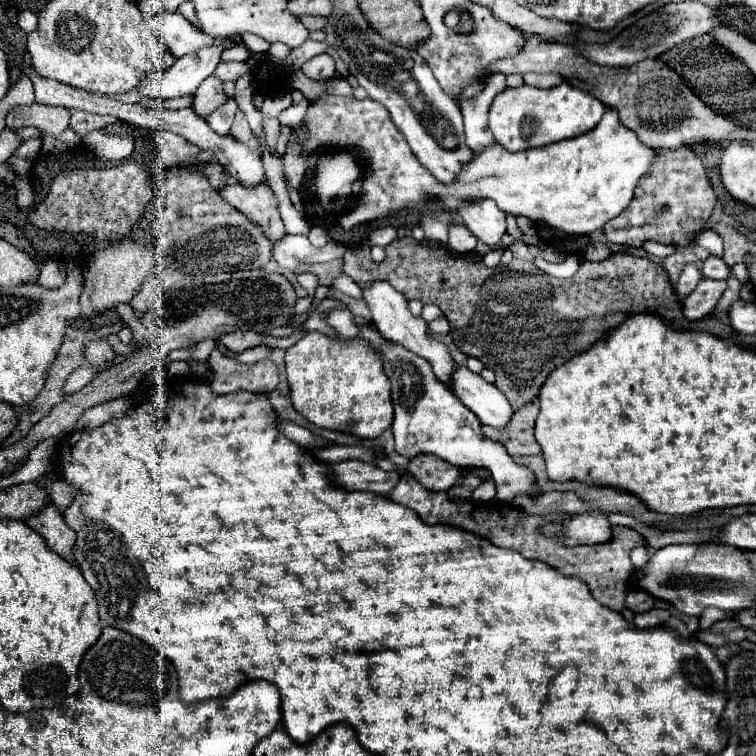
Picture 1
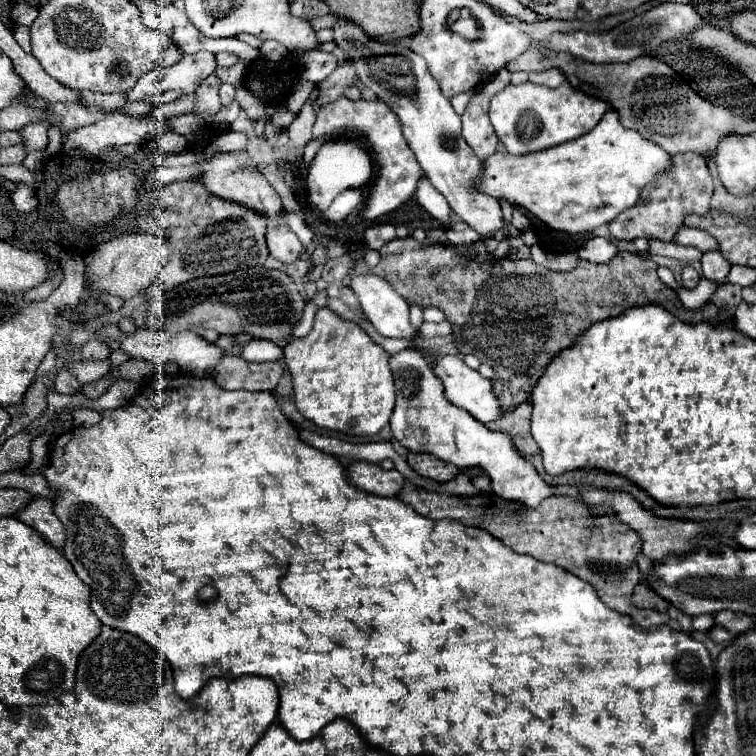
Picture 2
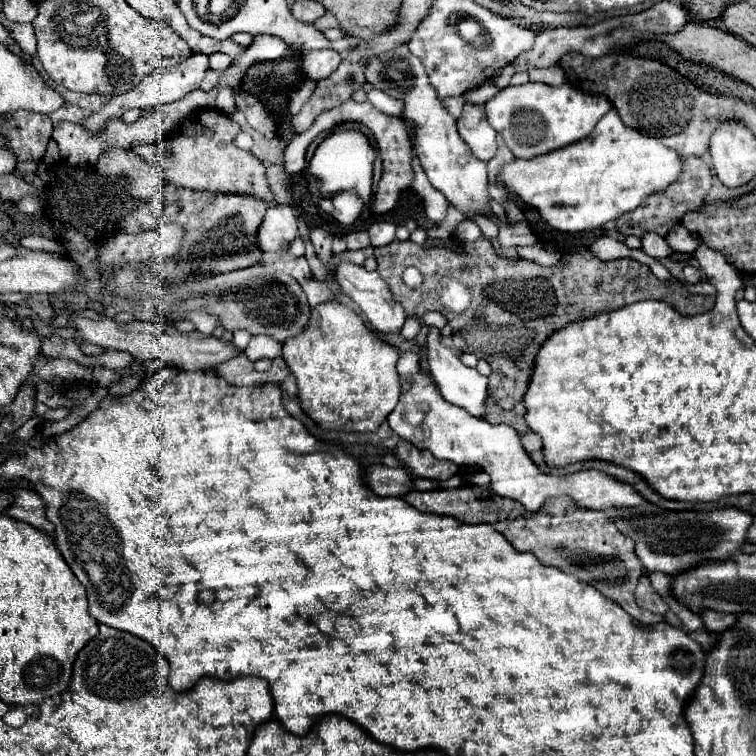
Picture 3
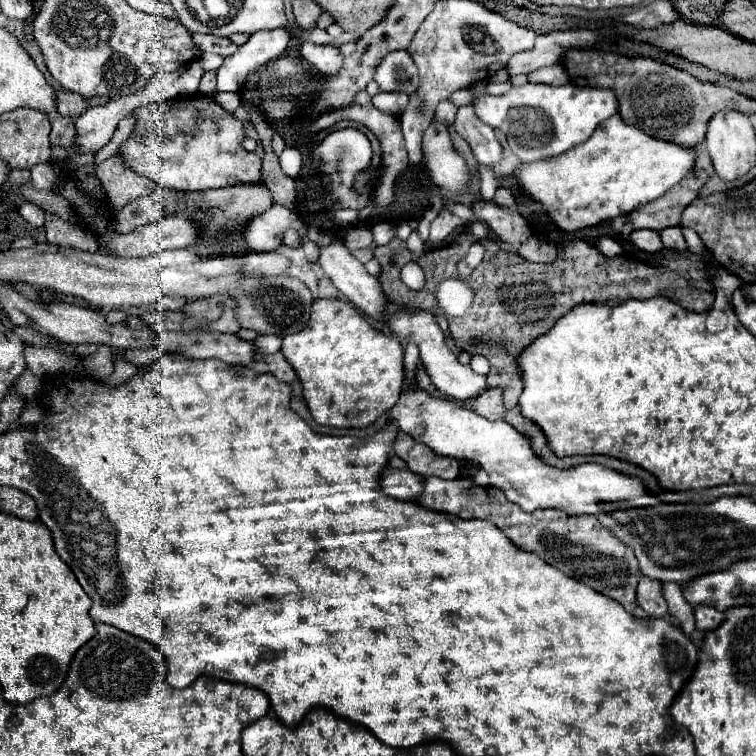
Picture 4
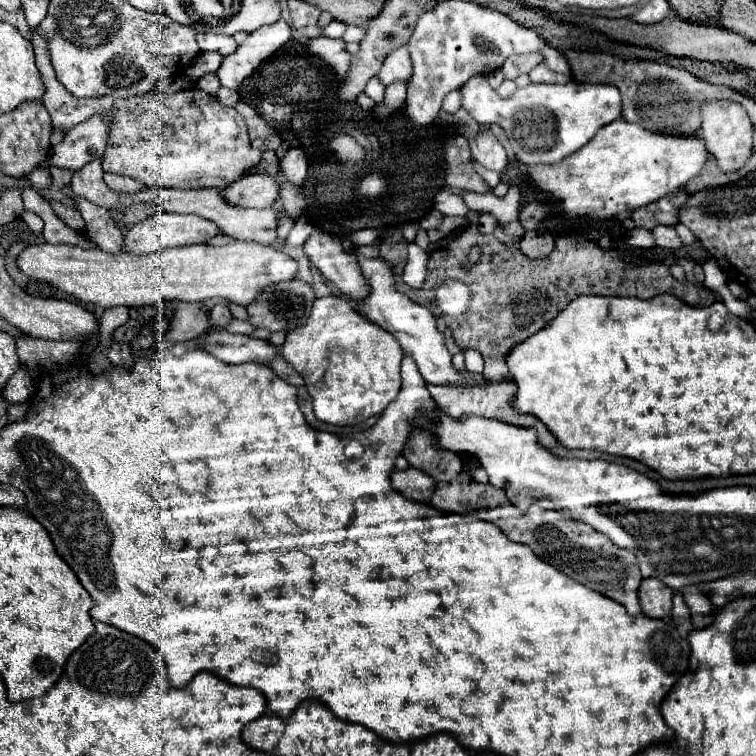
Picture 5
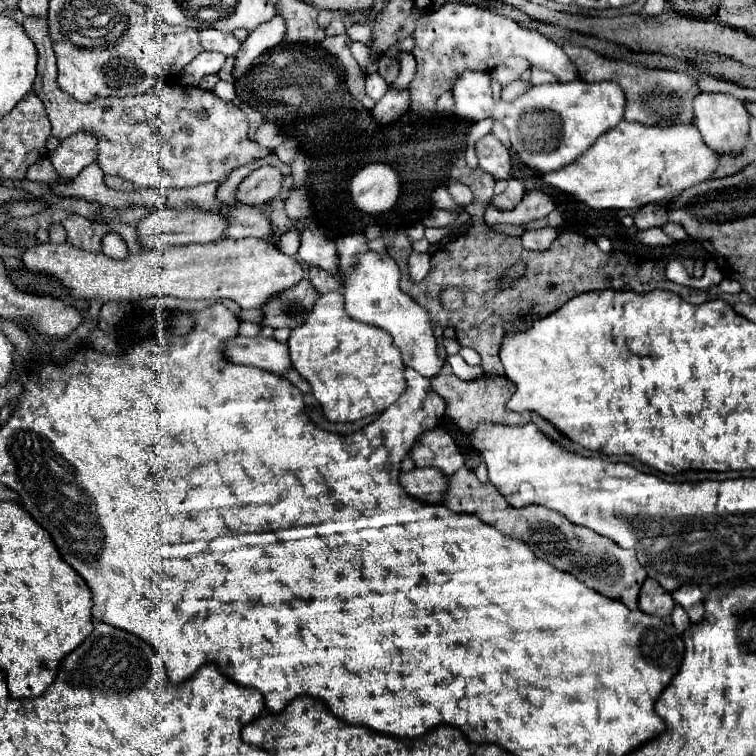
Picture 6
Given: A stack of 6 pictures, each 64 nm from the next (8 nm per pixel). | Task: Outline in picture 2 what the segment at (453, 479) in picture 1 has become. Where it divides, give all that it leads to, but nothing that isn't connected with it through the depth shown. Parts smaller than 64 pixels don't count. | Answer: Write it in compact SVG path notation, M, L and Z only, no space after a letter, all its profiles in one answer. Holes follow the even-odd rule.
M408 454L406 462L418 476L430 478L434 482L448 482L460 472L456 466L442 462L440 458L434 458L432 454Z

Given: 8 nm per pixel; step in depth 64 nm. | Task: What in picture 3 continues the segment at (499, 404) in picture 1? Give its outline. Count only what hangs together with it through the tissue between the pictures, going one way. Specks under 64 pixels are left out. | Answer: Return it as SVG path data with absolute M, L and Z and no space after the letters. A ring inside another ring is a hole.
M430 328L430 334L428 334L428 340L426 340L426 346L428 346L428 364L430 364L430 372L432 372L432 378L436 380L442 396L446 402L454 404L454 406L460 406L464 410L468 410L472 416L478 416L478 418L486 418L486 402L490 398L488 394L488 378L478 374L476 368L468 368L460 362L460 358L454 354L452 348L446 348L442 342L440 342L440 330L438 328Z

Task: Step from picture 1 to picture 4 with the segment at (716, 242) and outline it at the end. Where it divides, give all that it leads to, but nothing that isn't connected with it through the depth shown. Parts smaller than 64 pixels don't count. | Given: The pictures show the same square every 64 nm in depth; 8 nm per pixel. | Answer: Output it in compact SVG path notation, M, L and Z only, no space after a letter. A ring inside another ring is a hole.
M674 226L674 228L666 228L660 232L660 238L664 242L666 248L672 248L672 250L686 250L686 240L682 236L682 228L680 226Z

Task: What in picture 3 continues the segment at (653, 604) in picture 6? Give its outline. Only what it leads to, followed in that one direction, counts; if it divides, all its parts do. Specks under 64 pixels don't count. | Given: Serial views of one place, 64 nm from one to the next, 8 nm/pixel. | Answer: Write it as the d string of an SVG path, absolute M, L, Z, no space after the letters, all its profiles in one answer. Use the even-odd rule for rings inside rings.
M646 576L640 578L638 586L636 586L636 604L644 610L650 610L654 614L666 614L668 612L668 604L662 600L662 596L650 586L650 580Z

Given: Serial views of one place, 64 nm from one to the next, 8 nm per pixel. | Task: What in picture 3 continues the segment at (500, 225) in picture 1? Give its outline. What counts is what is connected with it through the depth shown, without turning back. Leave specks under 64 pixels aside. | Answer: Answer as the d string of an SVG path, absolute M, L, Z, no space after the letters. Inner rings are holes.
M400 46L396 50L372 56L364 64L364 76L366 82L370 82L374 88L404 102L402 120L412 126L412 144L430 184L440 190L448 198L448 202L466 218L494 216L490 208L492 198L488 192L486 162L480 162L468 150L468 144L460 138L456 130L456 118L446 112L442 100L428 82L428 74L422 62L406 46Z

